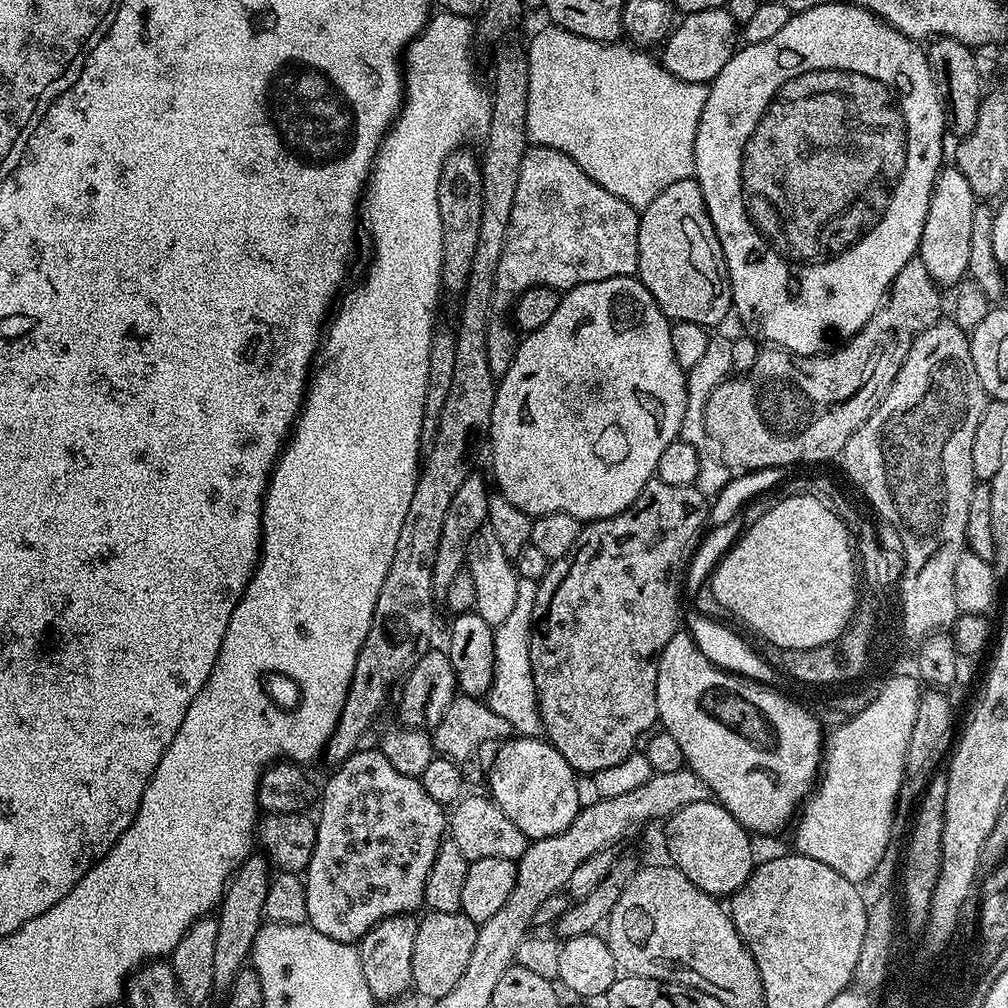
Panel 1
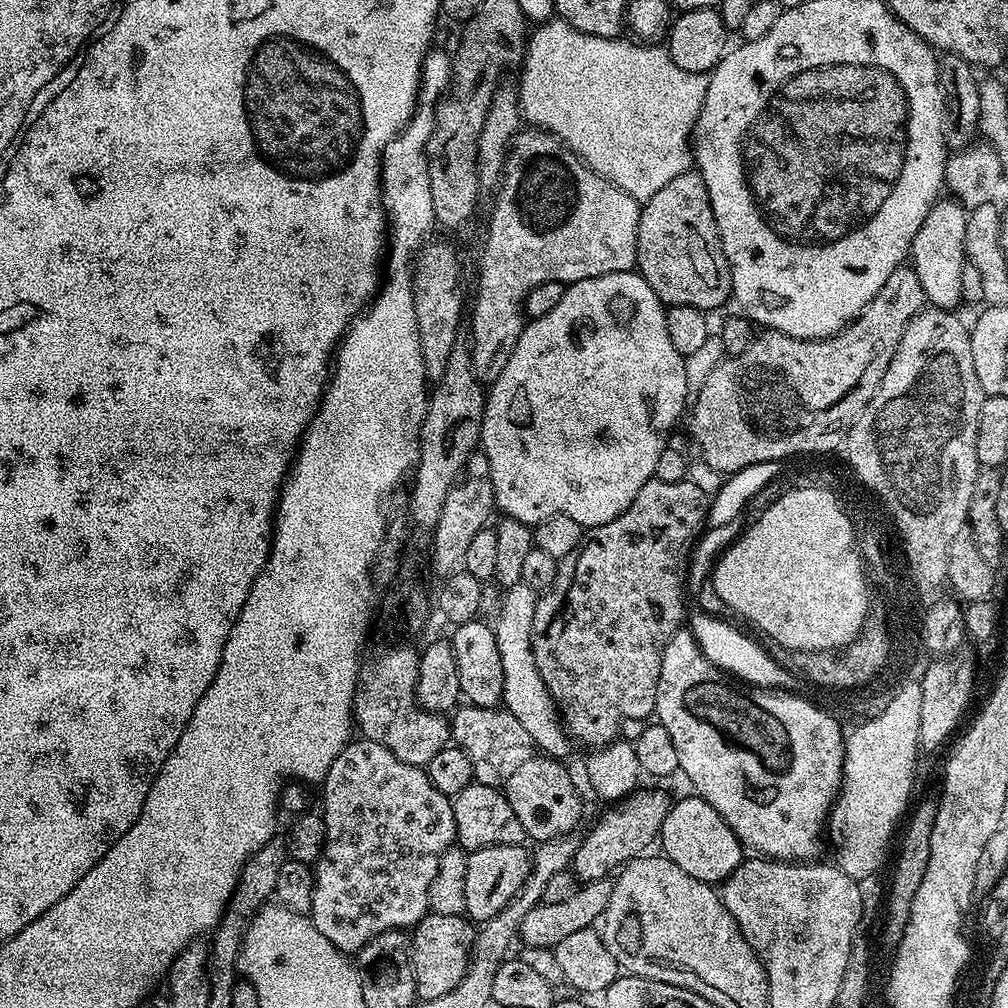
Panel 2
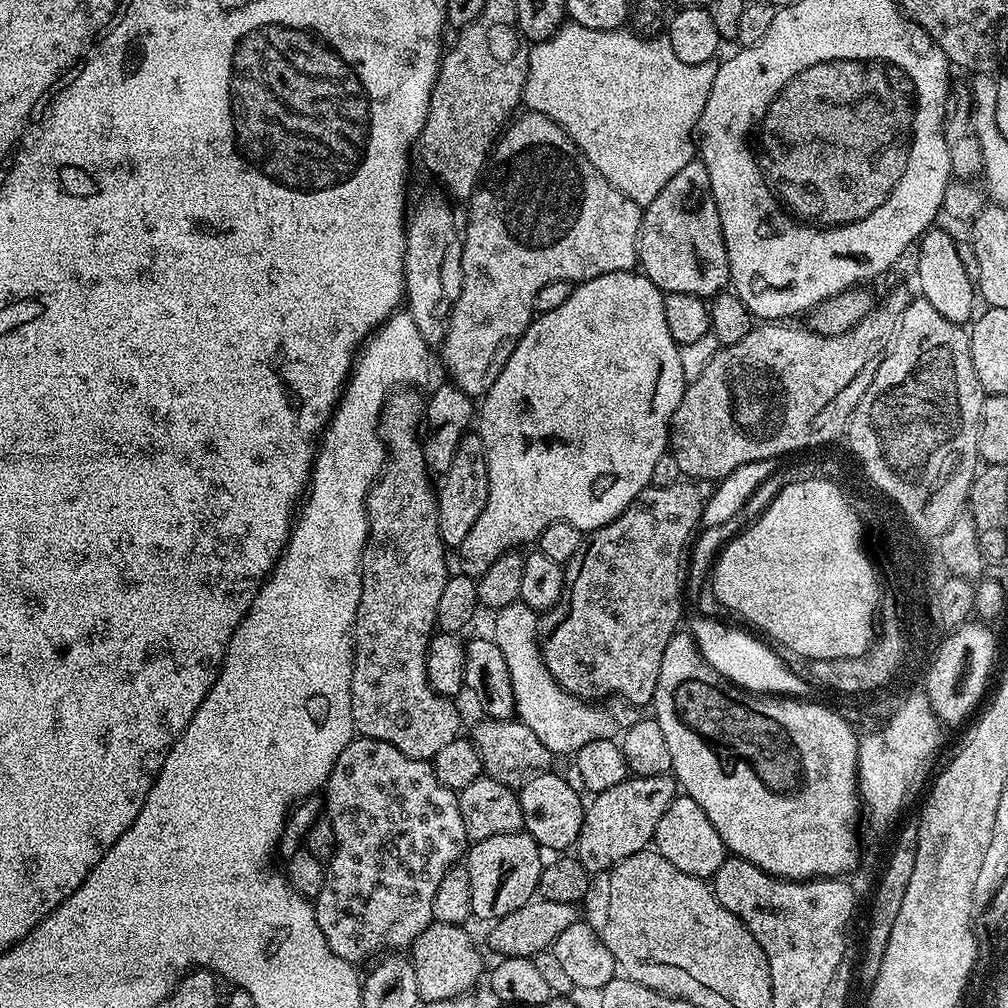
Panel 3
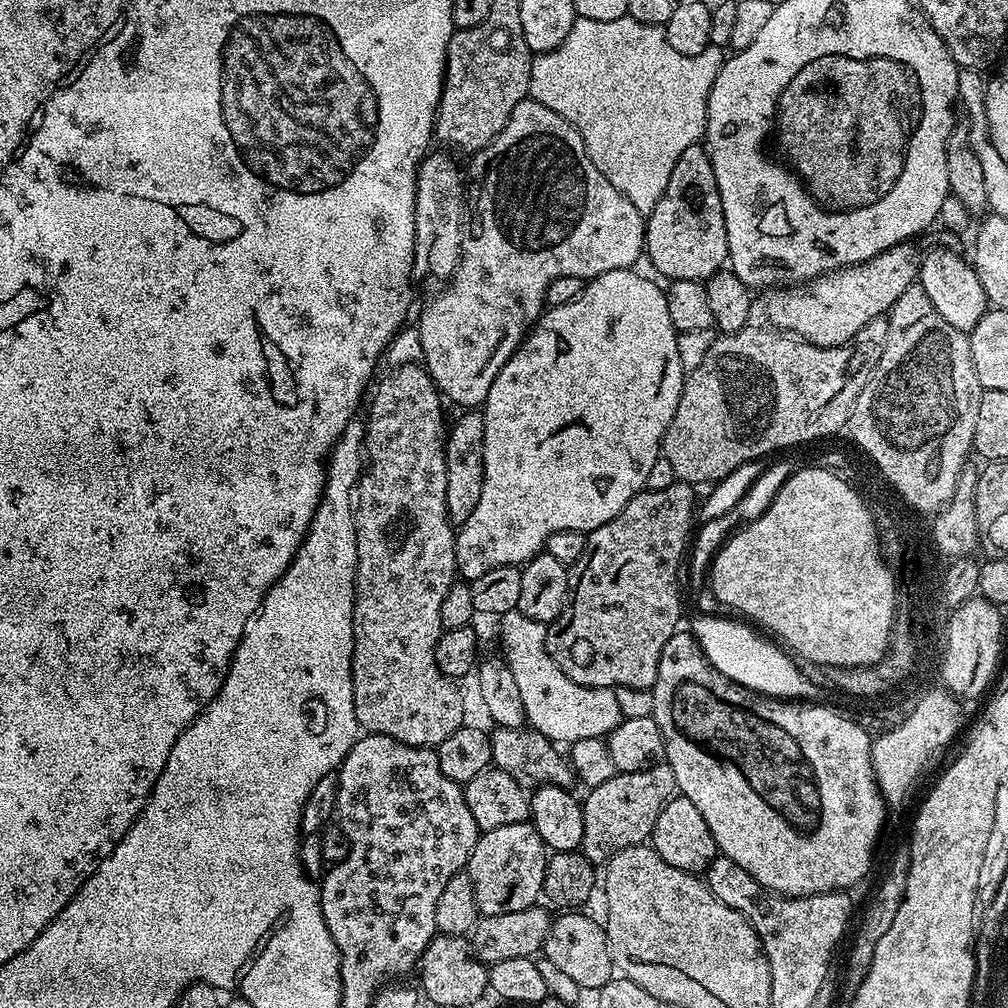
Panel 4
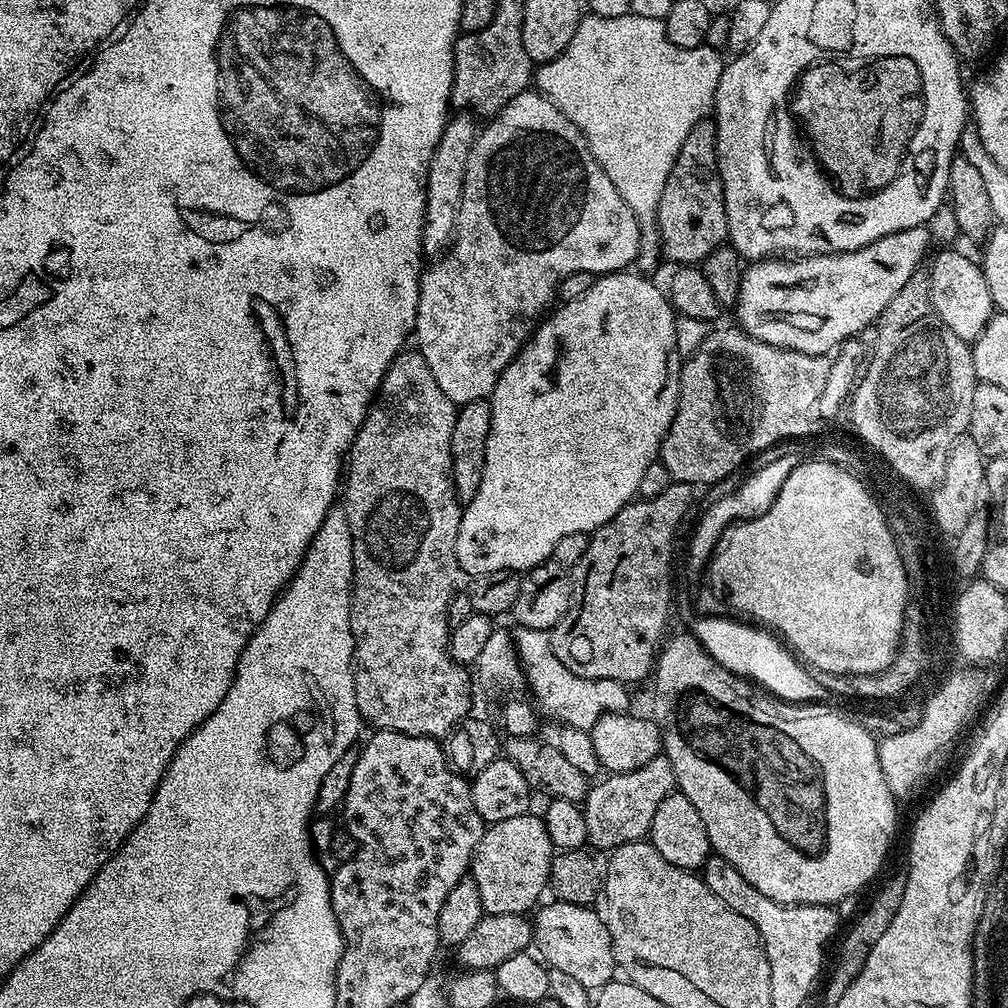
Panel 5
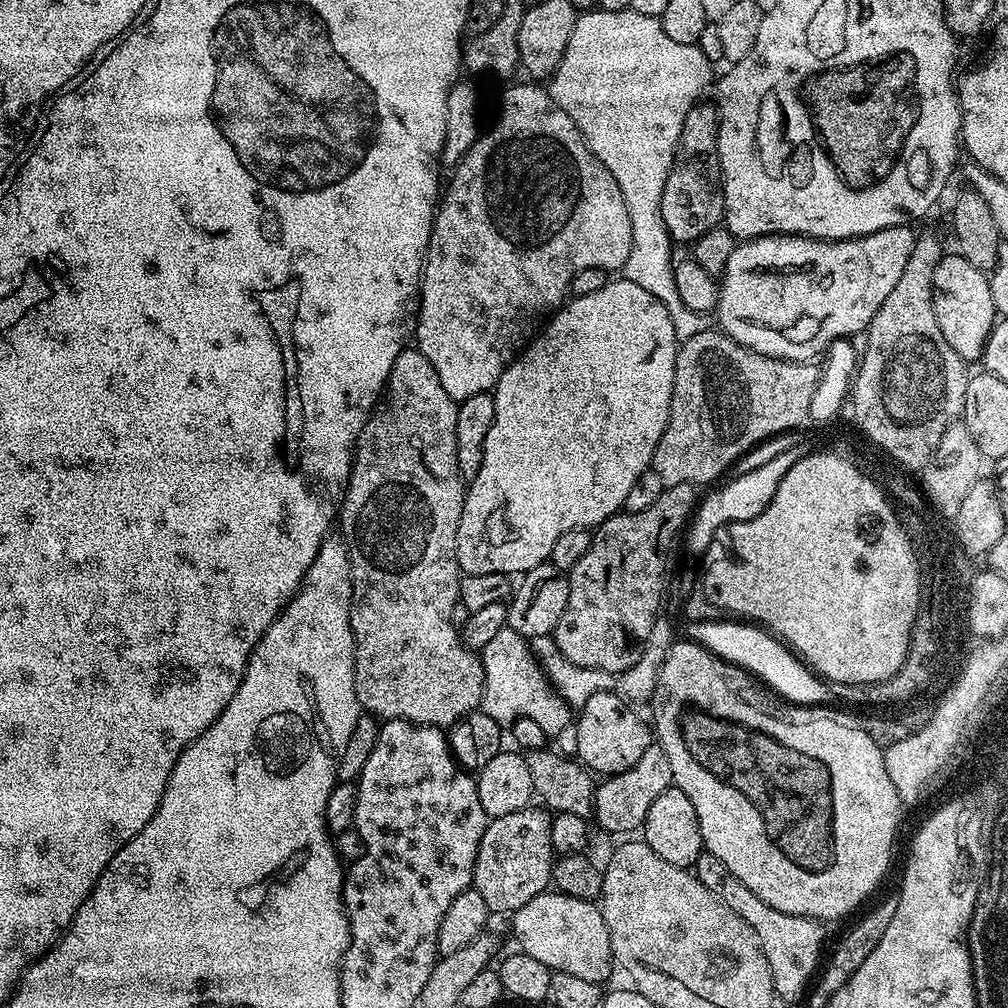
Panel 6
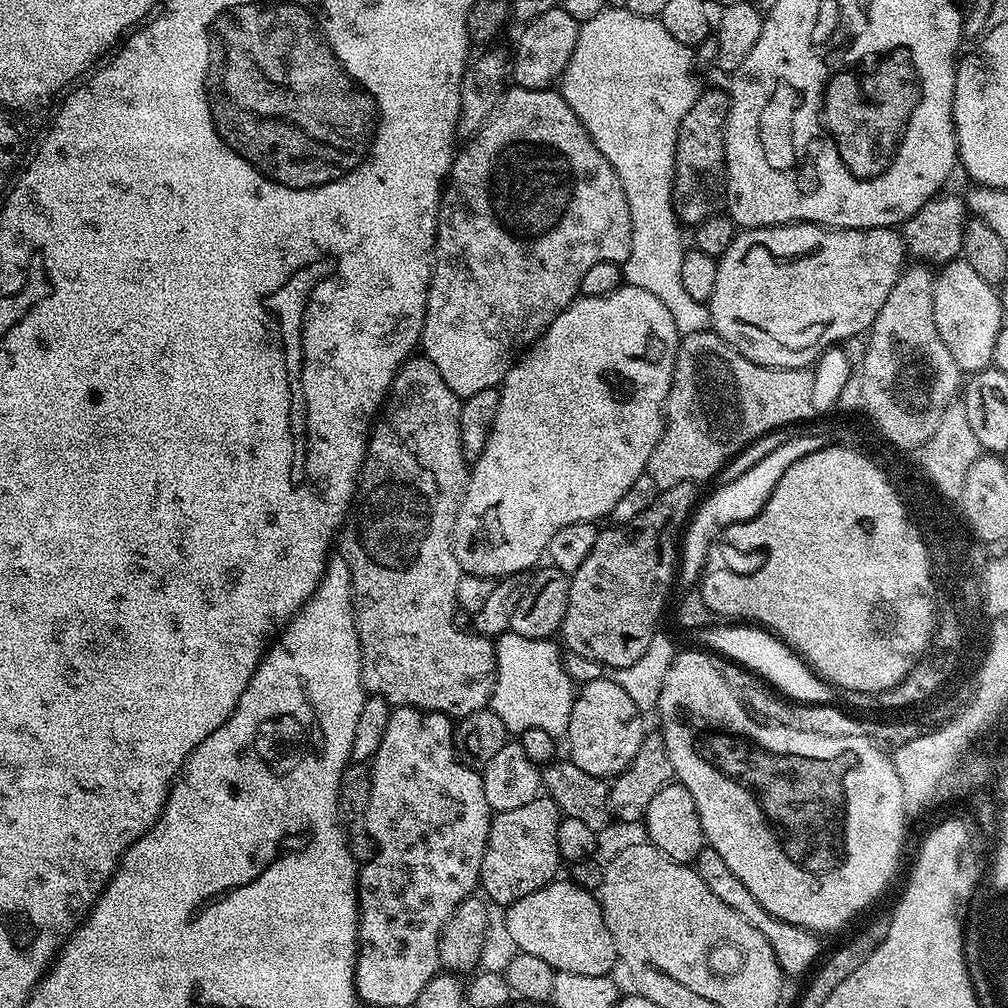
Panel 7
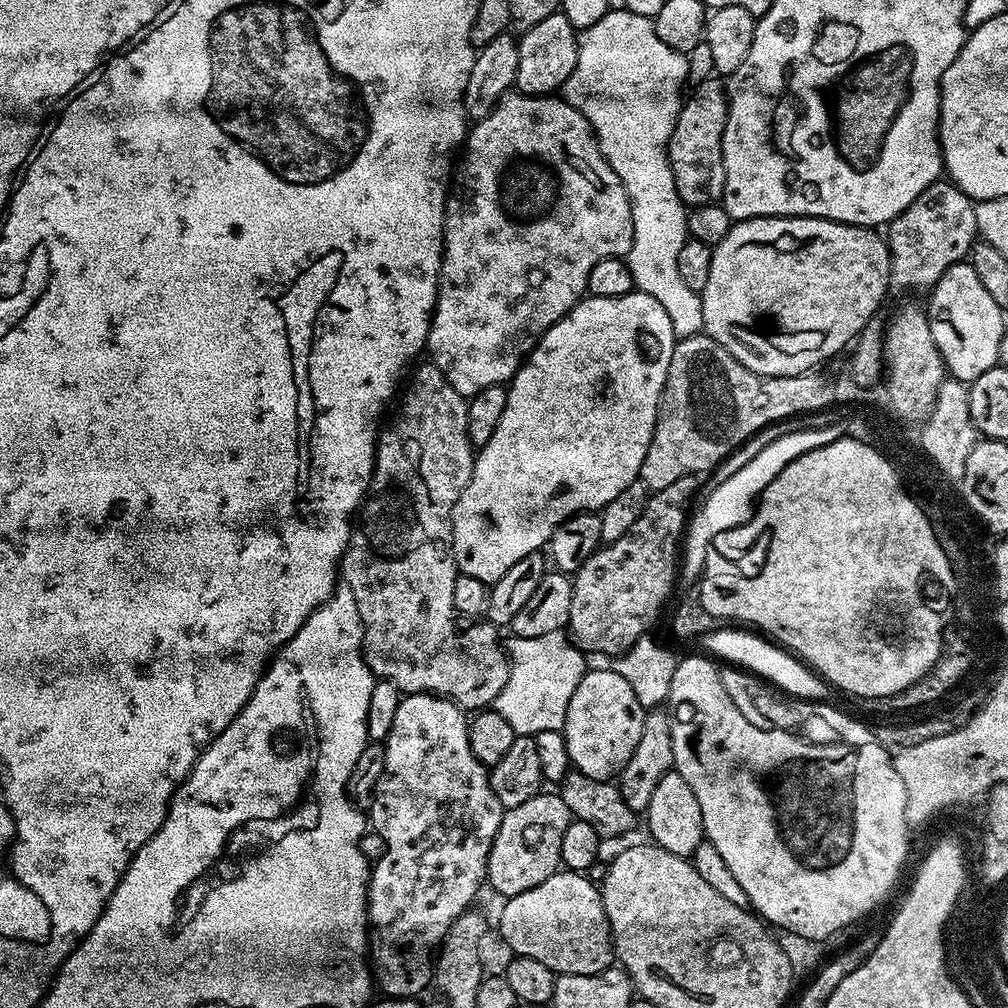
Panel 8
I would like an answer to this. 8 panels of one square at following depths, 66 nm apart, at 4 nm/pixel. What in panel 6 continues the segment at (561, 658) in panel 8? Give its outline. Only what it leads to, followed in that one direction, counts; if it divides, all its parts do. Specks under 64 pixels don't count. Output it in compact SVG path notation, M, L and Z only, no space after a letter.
M513 628L498 630L498 635L482 649L484 662L484 689L480 708L494 722L511 726L516 720L530 718L530 722L542 726L545 737L555 738L559 732L570 727L574 712L548 680L542 665L532 652L529 641L516 633Z

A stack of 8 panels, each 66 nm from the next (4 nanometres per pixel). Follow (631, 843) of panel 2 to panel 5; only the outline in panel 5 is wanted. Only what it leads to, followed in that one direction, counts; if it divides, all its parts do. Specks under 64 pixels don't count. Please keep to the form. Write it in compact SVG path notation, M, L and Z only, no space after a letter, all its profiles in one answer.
M655 756L646 766L638 766L638 770L617 772L604 779L596 782L601 784L593 783L582 801L588 844L592 848L611 850L626 842L645 839L651 833L654 814L658 806L662 806L662 798L671 796L676 788L676 775L667 756Z

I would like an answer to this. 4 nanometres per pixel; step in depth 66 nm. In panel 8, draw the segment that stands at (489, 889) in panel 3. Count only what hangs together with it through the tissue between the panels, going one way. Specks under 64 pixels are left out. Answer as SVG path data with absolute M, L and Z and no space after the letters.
M541 790L526 798L522 806L507 809L488 855L487 887L492 887L500 898L517 896L522 890L534 890L538 882L546 882L546 878L561 871L562 838L573 818L566 802L555 791Z

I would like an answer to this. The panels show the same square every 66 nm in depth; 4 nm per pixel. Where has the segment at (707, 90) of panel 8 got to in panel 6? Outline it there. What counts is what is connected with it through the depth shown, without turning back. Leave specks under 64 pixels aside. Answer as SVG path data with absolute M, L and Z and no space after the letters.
M715 103L694 105L690 114L686 114L686 122L682 122L676 156L662 190L662 222L677 245L688 246L701 240L724 219L724 176L720 173L718 158L719 129L720 114Z

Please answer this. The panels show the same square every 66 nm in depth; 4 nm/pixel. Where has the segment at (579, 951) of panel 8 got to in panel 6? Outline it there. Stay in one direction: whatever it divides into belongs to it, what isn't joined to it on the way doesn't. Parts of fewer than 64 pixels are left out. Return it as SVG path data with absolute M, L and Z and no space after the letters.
M545 890L538 893L526 906L511 913L512 932L516 935L519 951L530 958L538 958L542 966L553 972L574 974L585 982L598 985L614 972L610 934L602 918L599 907L593 901L567 896L557 890Z

